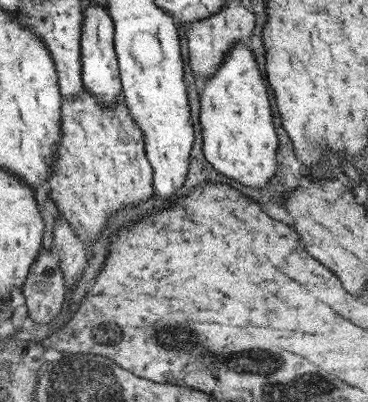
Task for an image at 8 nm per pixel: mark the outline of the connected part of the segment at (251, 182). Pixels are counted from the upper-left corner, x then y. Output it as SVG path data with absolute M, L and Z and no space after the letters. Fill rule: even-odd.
M245 44L233 46L229 56L225 58L225 64L205 82L203 94L199 96L201 110L199 110L199 124L201 124L201 138L203 138L203 156L213 168L227 180L245 184L251 190L259 190L267 186L275 176L275 150L277 150L277 136L271 124L271 108L267 98L265 82L261 80L261 74L257 70L257 64L253 62L251 52Z

